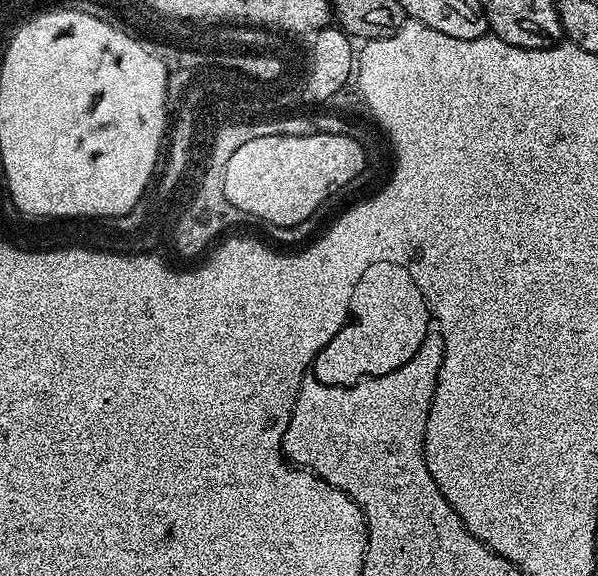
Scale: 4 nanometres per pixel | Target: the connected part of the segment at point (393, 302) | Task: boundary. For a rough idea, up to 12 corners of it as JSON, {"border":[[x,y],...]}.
{"border":[[375,256],[311,367],[353,386],[411,360],[431,330],[425,278]]}

